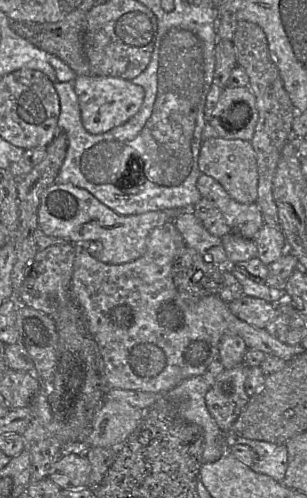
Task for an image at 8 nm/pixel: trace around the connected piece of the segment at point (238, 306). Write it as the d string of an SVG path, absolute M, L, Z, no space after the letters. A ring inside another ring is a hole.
M244 295L228 305L236 317L256 328L266 328L275 317L275 304L263 299Z

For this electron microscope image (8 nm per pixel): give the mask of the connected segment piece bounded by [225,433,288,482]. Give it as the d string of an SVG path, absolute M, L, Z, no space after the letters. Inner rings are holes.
M233 433L225 435L226 448L237 444L247 445L257 453L257 461L251 467L254 472L282 482L288 467L288 452L285 444L251 440Z

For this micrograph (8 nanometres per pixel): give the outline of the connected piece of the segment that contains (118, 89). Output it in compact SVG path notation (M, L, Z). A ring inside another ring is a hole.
M78 75L73 81L84 128L91 134L103 134L122 125L141 108L144 89L130 80L98 75Z

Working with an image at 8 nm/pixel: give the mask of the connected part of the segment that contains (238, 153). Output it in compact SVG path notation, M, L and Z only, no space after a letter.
M221 137L203 140L198 160L201 174L218 181L228 194L242 204L256 203L258 197L258 168L255 151L247 140Z

